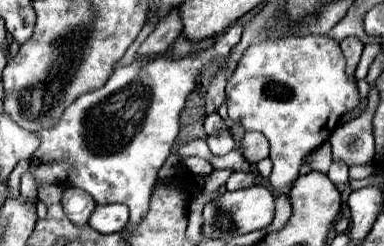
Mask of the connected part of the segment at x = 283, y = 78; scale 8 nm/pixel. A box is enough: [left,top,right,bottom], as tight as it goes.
[226,35,360,229]

